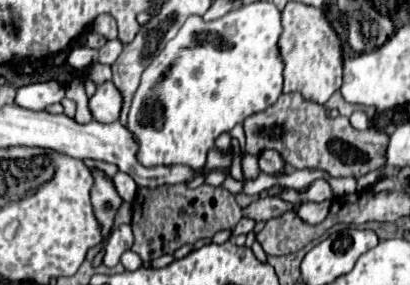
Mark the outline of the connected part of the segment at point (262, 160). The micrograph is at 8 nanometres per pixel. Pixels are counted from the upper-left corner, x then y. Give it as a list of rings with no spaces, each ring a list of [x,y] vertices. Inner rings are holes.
[[[265,150],[265,152],[259,154],[259,168],[261,168],[261,172],[277,176],[277,174],[283,174],[283,166],[285,164],[283,164],[281,156],[275,150]]]

